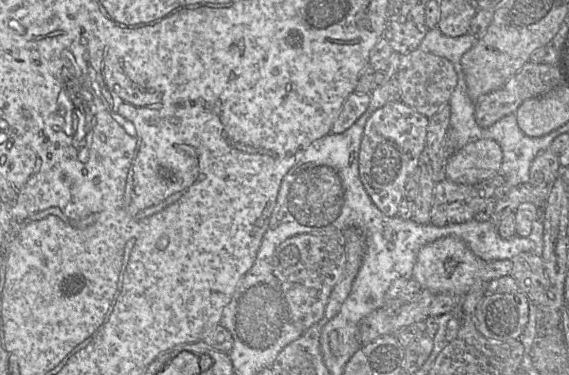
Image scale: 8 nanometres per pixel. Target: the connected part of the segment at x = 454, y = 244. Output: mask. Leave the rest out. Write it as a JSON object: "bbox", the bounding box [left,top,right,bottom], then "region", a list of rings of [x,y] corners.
{"bbox":[412,236,512,295],"region":[[[447,236],[425,245],[418,253],[412,277],[422,289],[434,293],[452,293],[464,295],[478,282],[511,275],[512,260],[486,261],[478,257],[463,240],[456,236]]]}

